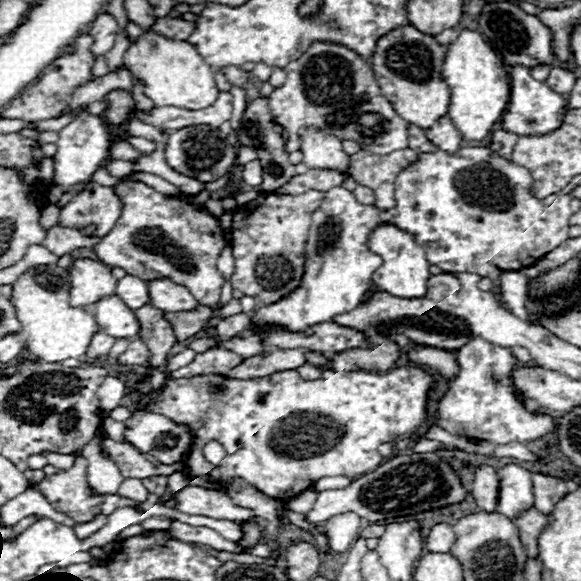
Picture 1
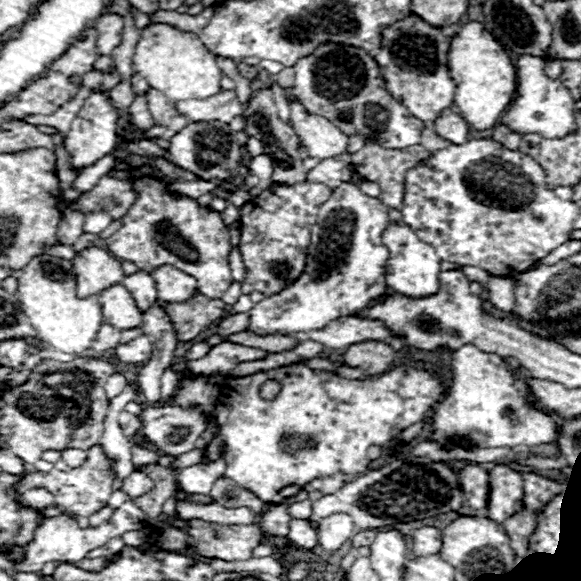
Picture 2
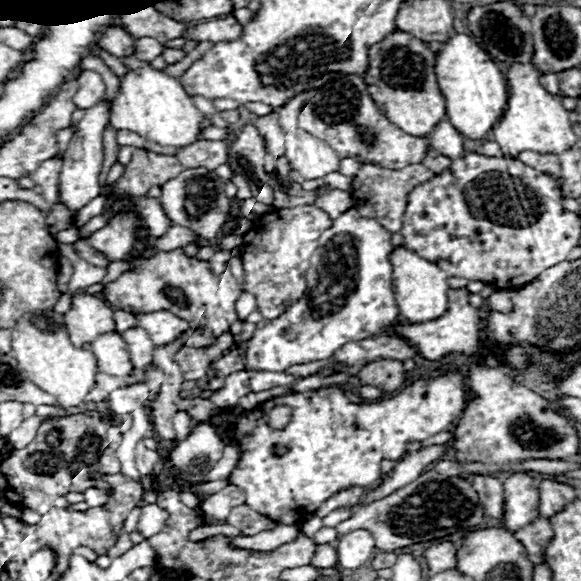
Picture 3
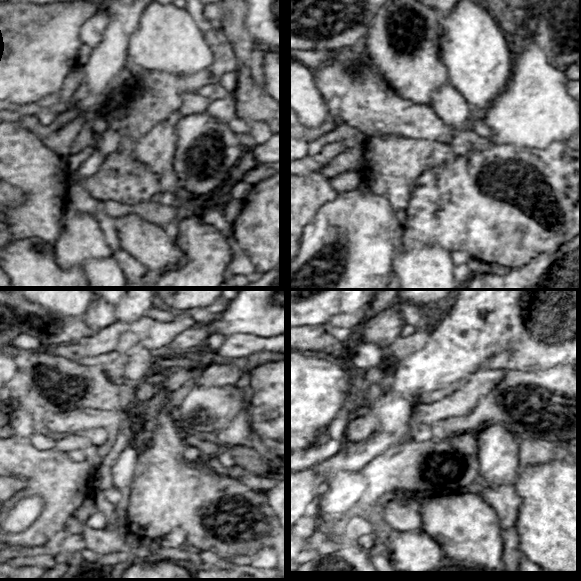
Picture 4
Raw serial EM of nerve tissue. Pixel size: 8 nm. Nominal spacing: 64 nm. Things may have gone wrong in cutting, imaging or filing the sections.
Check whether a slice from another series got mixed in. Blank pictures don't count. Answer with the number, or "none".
none

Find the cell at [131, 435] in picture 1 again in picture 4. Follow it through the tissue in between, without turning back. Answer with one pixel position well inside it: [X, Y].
[211, 409]

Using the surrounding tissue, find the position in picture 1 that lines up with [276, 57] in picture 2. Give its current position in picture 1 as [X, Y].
[268, 63]

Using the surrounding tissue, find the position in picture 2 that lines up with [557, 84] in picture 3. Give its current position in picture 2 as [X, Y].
[564, 74]

